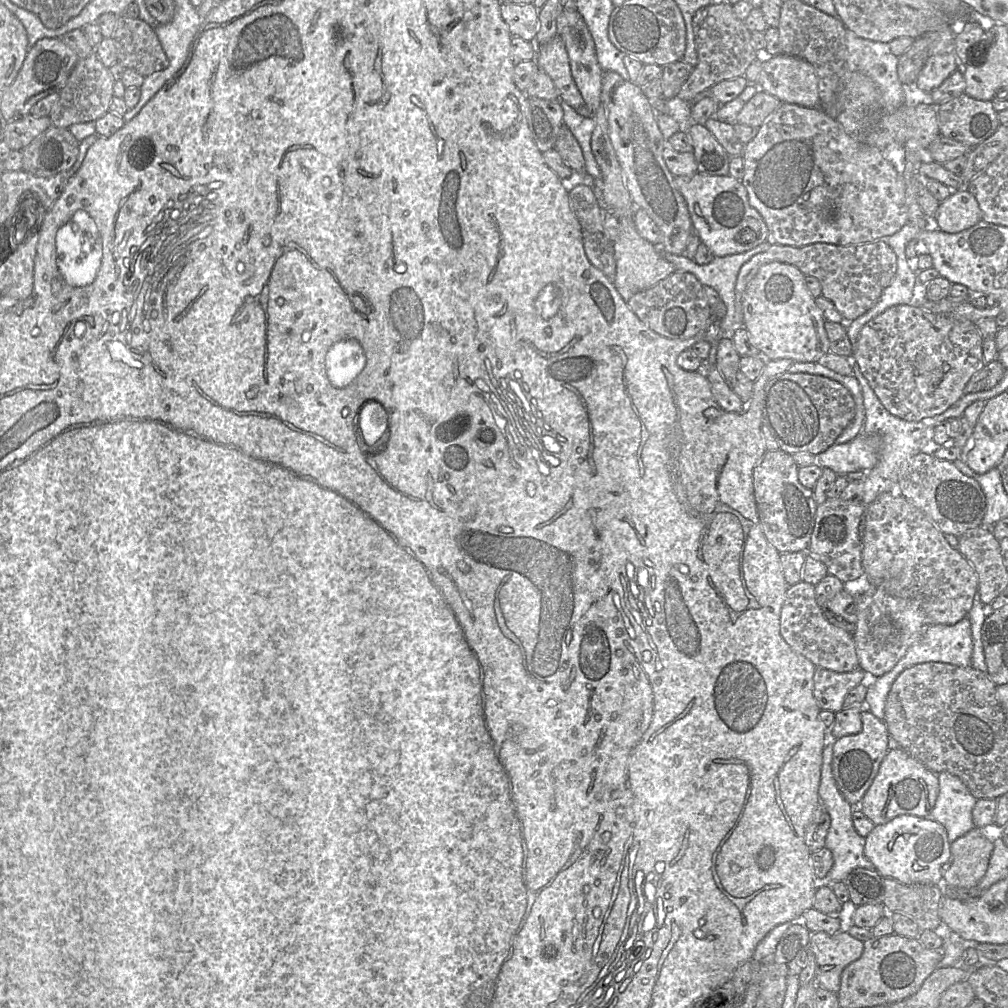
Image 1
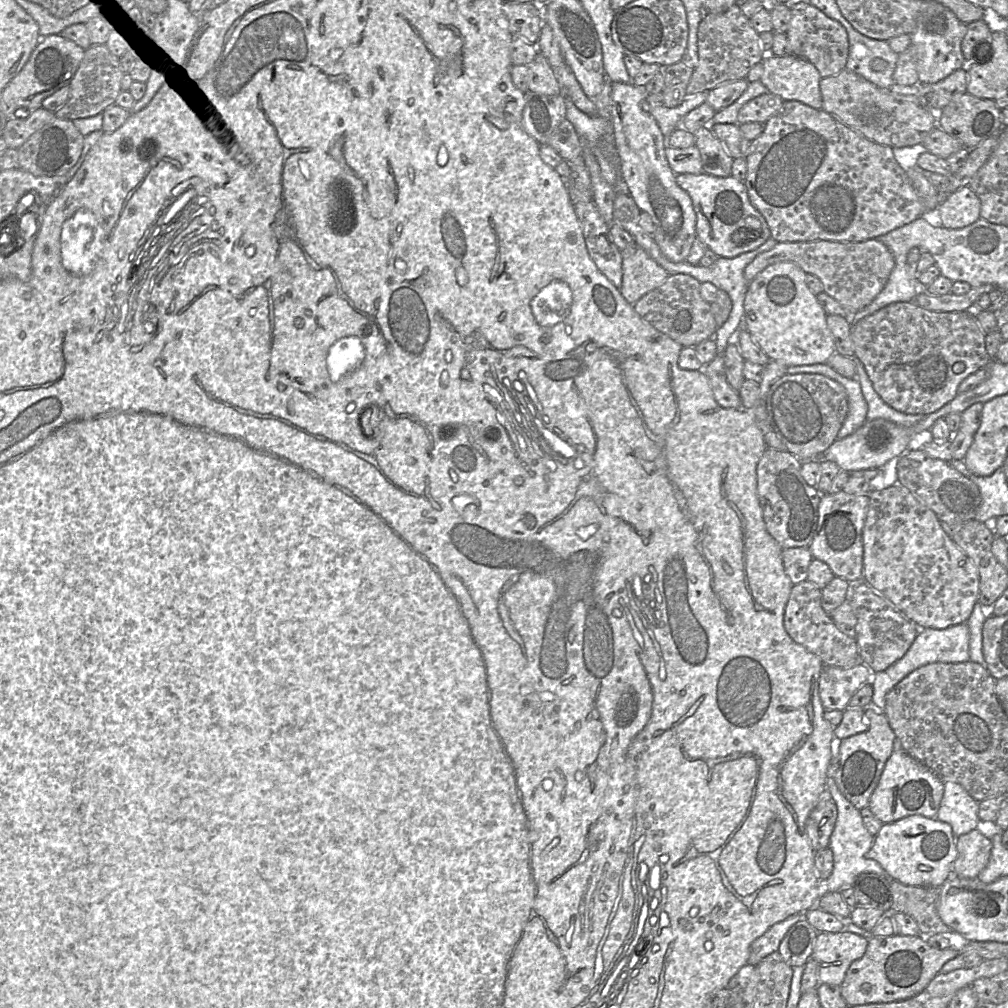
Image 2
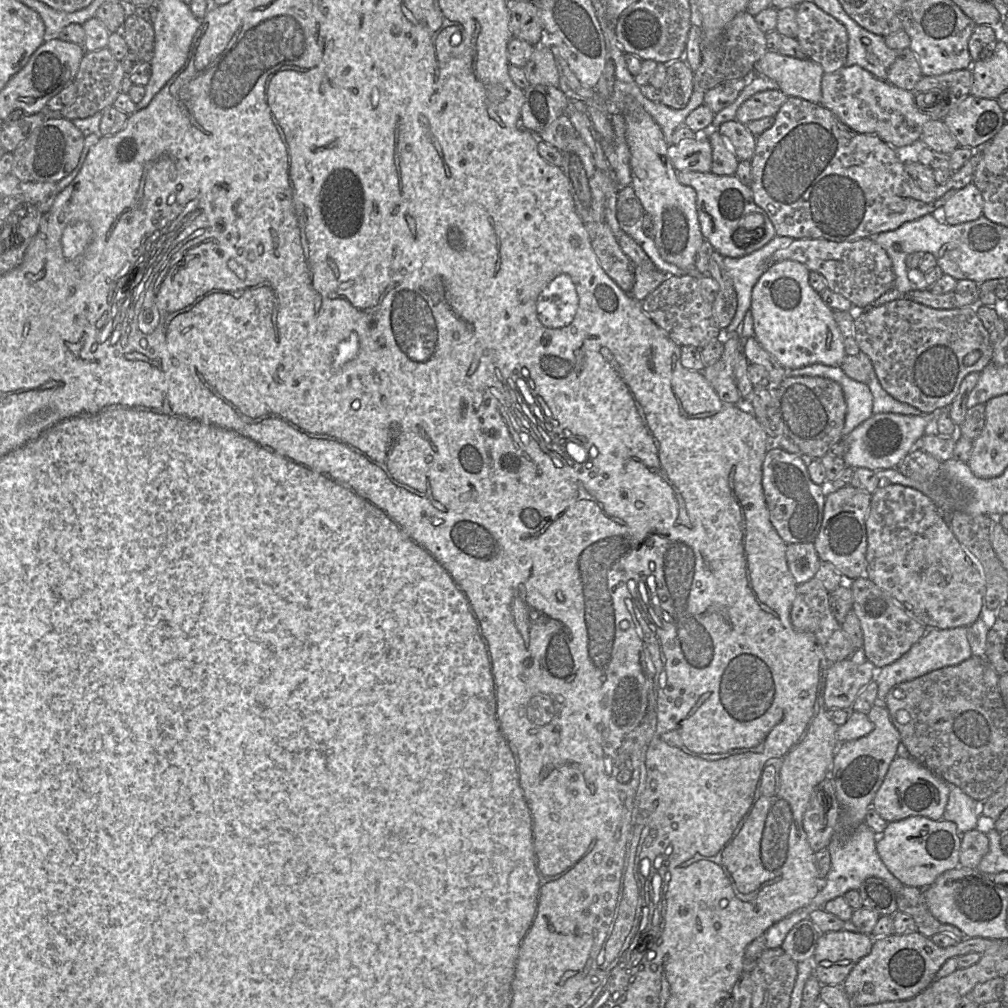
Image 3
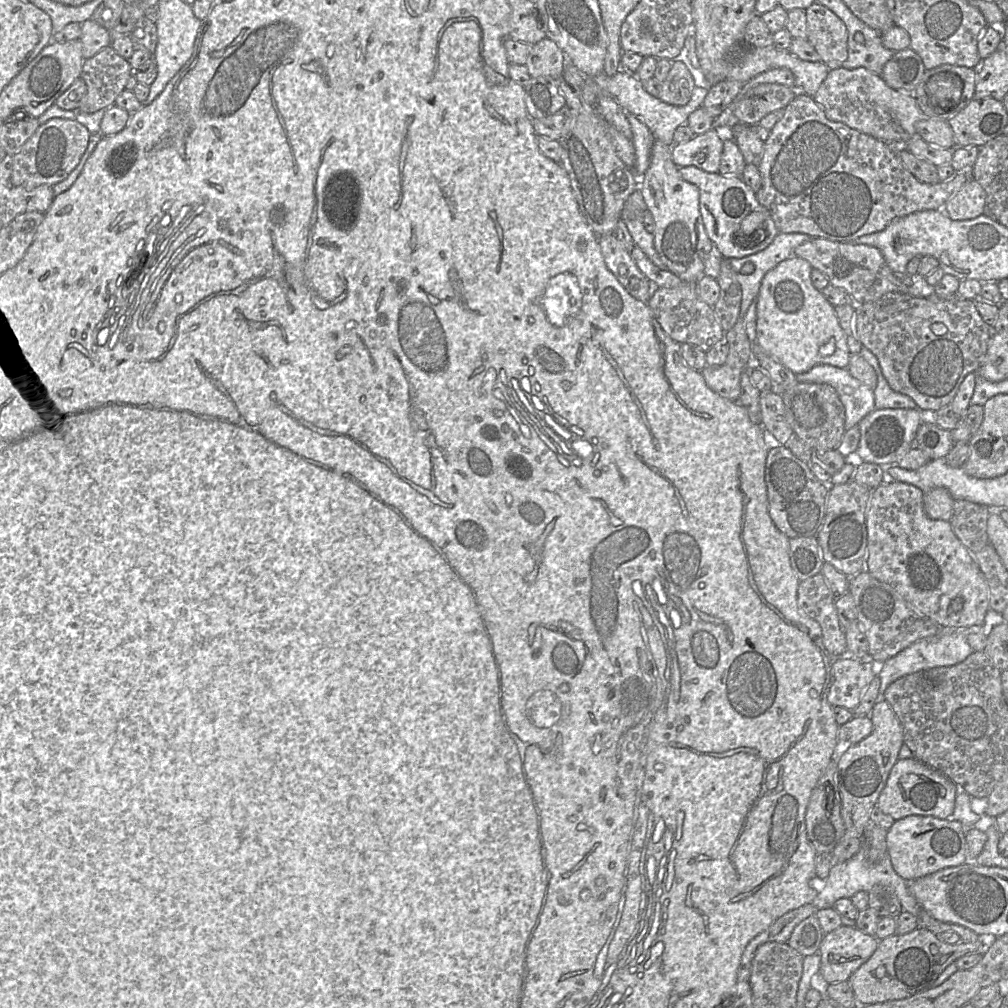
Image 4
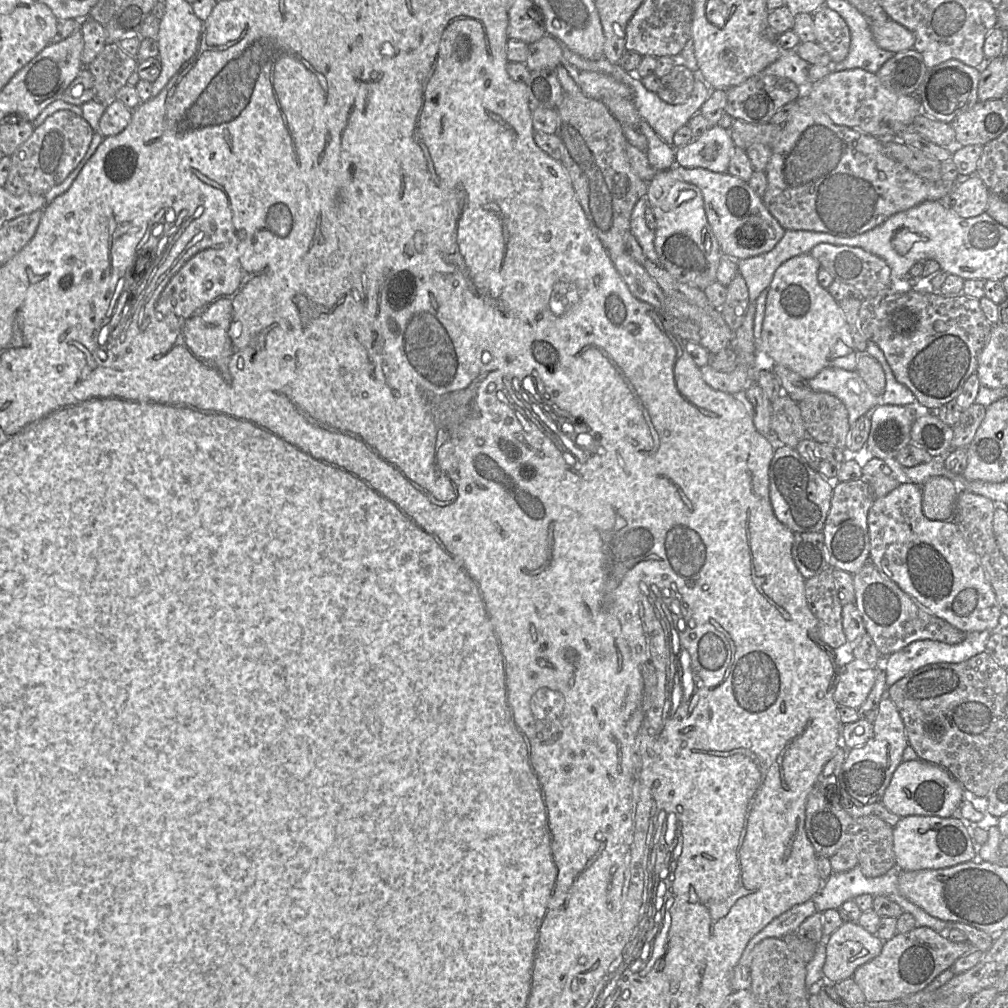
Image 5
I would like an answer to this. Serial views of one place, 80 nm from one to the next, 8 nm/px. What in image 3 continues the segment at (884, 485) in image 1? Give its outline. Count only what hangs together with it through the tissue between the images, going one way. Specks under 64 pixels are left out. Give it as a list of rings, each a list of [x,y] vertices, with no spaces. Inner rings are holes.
[[[860,351],[860,353],[858,354],[858,358],[865,367],[869,375],[868,387],[873,396],[873,409],[872,409],[873,414],[894,413],[894,414],[912,415],[912,416],[925,415],[925,413],[921,412],[917,408],[910,406],[906,403],[899,402],[893,397],[891,397],[881,387],[869,357]]]

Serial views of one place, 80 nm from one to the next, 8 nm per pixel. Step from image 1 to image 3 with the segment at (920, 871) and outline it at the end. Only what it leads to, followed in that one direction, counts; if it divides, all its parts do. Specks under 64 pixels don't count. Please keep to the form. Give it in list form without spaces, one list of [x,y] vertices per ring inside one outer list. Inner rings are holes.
[[[909,816],[888,822],[876,849],[887,869],[904,885],[924,889],[943,872],[959,866],[961,835],[954,822]]]

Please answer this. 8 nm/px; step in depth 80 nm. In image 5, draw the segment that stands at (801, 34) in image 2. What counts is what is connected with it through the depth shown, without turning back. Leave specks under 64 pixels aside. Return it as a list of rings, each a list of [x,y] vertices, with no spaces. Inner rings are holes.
[[[822,6],[812,16],[815,42],[829,54],[833,64],[843,61],[851,43],[850,30],[845,20],[827,6]]]

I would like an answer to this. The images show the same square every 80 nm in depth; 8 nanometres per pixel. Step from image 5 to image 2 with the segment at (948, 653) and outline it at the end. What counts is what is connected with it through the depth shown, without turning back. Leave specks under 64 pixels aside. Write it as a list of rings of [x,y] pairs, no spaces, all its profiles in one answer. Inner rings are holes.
[[[967,623],[956,624],[945,629],[920,628],[915,640],[907,652],[887,669],[872,673],[873,695],[871,705],[877,710],[884,711],[886,695],[904,677],[915,669],[931,663],[959,663],[970,660],[969,656],[969,628]]]

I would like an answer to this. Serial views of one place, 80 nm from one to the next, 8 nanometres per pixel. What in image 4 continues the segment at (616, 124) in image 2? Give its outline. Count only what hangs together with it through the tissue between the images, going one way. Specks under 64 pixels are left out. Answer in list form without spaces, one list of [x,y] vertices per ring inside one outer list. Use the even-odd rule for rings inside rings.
[[[655,139],[651,148],[650,164],[639,180],[643,200],[653,215],[654,247],[668,271],[683,282],[697,282],[704,276],[704,259],[712,249],[699,209],[699,189],[683,180],[671,158],[670,147]]]

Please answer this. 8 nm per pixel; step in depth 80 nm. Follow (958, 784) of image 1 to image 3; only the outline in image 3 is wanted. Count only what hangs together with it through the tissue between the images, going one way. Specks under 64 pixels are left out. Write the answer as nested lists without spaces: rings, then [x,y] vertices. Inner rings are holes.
[[[954,784],[948,786],[949,795],[943,819],[954,822],[960,834],[989,824],[984,817],[976,815],[976,802],[979,801],[975,801]]]

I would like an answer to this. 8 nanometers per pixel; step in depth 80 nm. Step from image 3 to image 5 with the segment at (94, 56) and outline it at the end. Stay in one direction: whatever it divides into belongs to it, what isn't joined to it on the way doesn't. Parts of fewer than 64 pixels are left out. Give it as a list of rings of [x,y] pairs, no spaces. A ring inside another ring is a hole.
[[[119,42],[107,43],[94,61],[84,66],[94,77],[94,100],[104,106],[114,102],[117,91],[127,84],[137,65],[136,57],[126,54]]]

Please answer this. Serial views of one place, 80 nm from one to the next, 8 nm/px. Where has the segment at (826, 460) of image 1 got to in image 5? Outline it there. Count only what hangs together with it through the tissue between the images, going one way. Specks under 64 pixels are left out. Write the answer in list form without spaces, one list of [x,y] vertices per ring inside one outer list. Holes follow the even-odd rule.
[[[877,405],[872,409],[871,429],[866,442],[874,458],[893,459],[911,443],[910,431],[915,420],[913,407]]]

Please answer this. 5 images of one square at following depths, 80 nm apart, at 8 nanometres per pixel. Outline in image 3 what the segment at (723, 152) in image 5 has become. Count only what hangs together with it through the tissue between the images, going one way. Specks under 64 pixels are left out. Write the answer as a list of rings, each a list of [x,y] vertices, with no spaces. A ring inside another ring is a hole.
[[[697,135],[694,139],[685,139],[667,149],[670,161],[677,171],[711,171],[712,148],[706,135]]]

